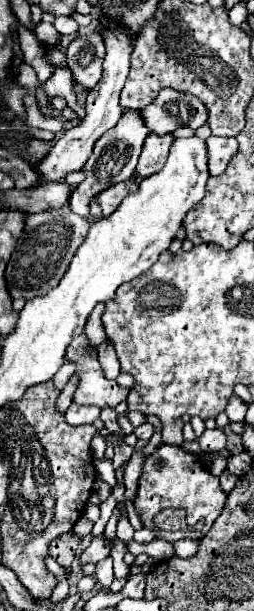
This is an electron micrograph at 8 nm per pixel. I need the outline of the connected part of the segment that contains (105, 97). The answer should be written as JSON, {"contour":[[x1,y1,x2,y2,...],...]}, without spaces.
{"contour":[[112,29,112,31,104,33,104,45,106,45,104,73,102,73,102,79,98,81,98,85,86,97,86,107,84,107,86,115,76,127,64,131,64,135,56,141,56,145,46,155,46,159,40,165,40,179,42,181,62,181,66,173,80,171,92,153,94,143,108,129,112,129,124,113,118,99,120,99,120,91,122,91,122,85,124,85,124,81,128,77,128,69,130,69,130,53,132,53,130,37,126,37,126,33,122,33,122,29]]}

